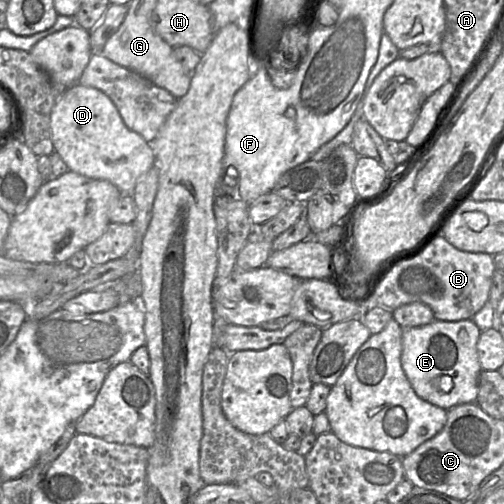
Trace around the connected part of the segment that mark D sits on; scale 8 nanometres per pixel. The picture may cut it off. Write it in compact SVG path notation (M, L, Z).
M76 83L66 89L51 110L50 132L54 151L69 170L107 180L122 194L131 194L137 180L155 165L153 146L130 130L112 100L93 87Z

